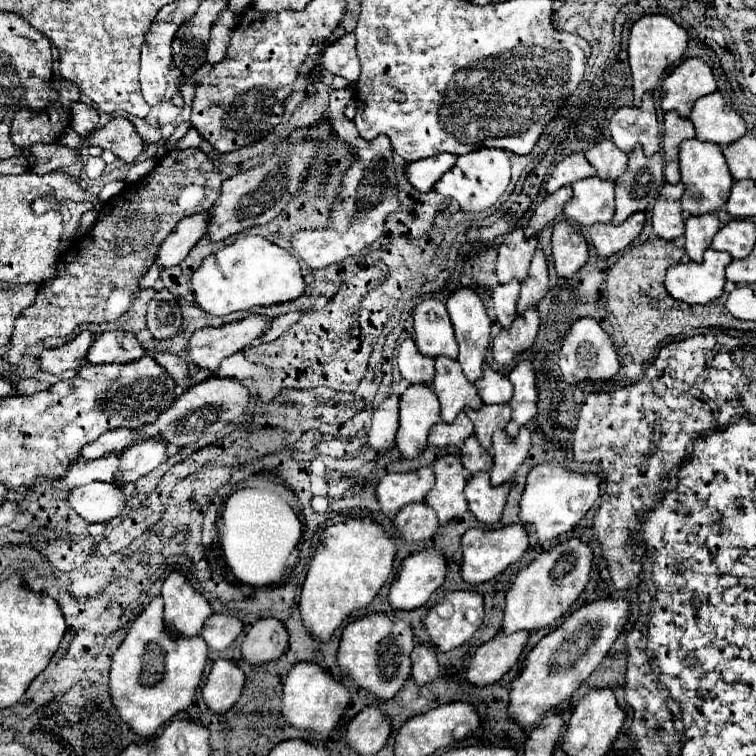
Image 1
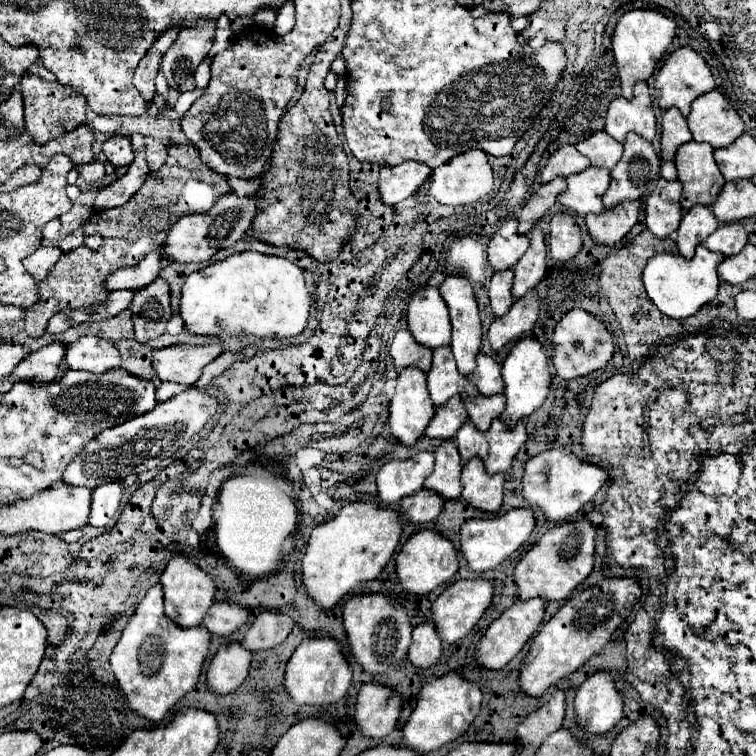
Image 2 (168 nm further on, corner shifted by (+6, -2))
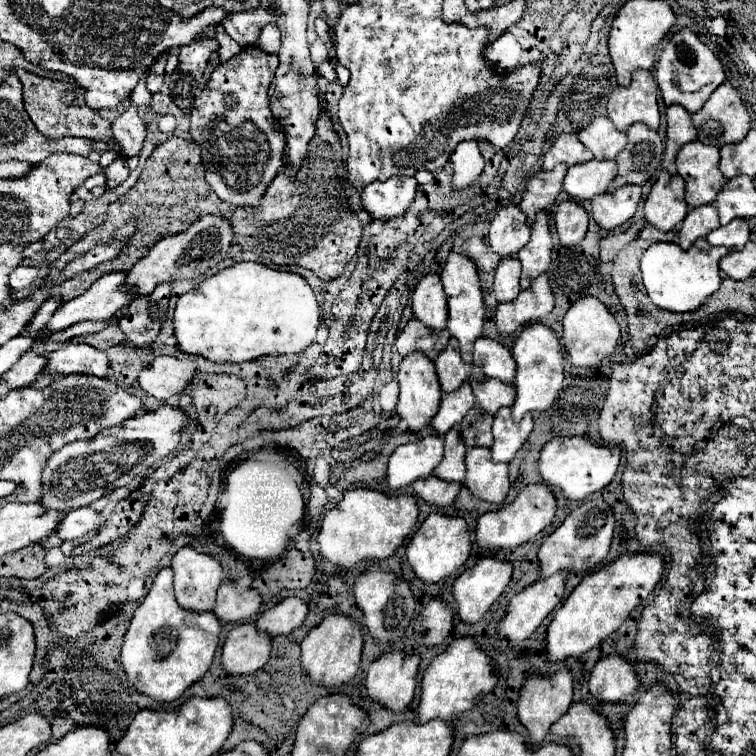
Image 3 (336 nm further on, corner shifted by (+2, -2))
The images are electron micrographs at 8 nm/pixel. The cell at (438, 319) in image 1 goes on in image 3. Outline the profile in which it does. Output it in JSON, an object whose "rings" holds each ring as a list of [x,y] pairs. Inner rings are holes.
{"rings":[[[438,274],[424,276],[412,296],[414,318],[430,330],[444,330],[448,324],[448,304]]]}

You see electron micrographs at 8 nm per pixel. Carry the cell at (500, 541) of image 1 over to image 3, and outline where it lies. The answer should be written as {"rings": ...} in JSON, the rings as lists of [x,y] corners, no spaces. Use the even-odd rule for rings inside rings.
{"rings":[[[534,484],[534,486],[526,486],[514,502],[506,504],[500,510],[492,510],[486,512],[478,518],[478,526],[476,526],[476,542],[480,546],[480,550],[514,550],[518,546],[522,546],[524,542],[528,542],[530,538],[534,538],[536,534],[540,534],[552,520],[556,512],[556,498],[554,494],[548,490],[548,486],[544,484]]]}

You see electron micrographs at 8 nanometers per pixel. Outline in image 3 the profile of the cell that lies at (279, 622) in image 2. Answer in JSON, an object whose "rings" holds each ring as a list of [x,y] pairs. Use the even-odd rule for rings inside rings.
{"rings":[[[284,598],[280,604],[266,610],[258,618],[258,622],[256,622],[258,634],[266,634],[270,638],[290,634],[292,630],[302,626],[306,614],[308,614],[308,604],[304,600]]]}

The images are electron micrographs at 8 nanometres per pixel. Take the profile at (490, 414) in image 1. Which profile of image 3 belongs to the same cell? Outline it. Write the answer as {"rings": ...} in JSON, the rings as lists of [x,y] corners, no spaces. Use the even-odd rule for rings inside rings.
{"rings":[[[484,380],[480,384],[472,384],[476,404],[488,412],[496,414],[504,406],[512,406],[512,384],[504,384],[500,380]]]}

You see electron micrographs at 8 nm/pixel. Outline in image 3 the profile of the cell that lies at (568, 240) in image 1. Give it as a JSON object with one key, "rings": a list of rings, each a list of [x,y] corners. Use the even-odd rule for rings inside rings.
{"rings":[[[574,200],[560,202],[554,218],[556,218],[558,240],[562,246],[572,248],[582,242],[586,228],[588,228],[588,214],[578,202],[574,202]]]}

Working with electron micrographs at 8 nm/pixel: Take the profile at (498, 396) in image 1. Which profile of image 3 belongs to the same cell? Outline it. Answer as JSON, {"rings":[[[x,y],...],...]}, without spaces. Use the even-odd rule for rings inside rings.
{"rings":[[[480,338],[474,344],[474,364],[482,368],[488,378],[498,378],[502,382],[512,382],[512,376],[516,372],[510,350],[488,338]]]}

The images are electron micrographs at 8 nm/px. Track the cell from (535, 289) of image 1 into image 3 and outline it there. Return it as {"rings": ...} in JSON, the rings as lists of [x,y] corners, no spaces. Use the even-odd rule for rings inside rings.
{"rings":[[[540,212],[540,216],[536,216],[532,224],[530,242],[518,254],[518,260],[522,262],[522,276],[520,276],[522,290],[528,290],[532,280],[548,270],[550,258],[552,258],[552,236],[548,228],[548,216],[546,212]]]}

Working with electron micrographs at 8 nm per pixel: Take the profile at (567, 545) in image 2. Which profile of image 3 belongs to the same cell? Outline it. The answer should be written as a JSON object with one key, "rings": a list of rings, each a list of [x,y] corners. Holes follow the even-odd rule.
{"rings":[[[602,498],[586,500],[582,506],[572,510],[570,516],[540,546],[540,550],[538,550],[540,576],[538,578],[544,580],[556,572],[580,574],[580,572],[592,570],[594,566],[600,566],[604,556],[608,554],[612,534],[614,534],[612,508]]]}

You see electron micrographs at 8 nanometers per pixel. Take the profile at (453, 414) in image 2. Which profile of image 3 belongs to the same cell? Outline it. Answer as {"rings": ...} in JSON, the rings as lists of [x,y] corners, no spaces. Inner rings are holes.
{"rings":[[[462,384],[456,392],[450,394],[442,394],[442,402],[440,402],[440,410],[438,414],[432,418],[430,426],[444,436],[450,428],[454,428],[456,424],[462,422],[462,418],[466,416],[466,412],[474,406],[474,396],[472,396],[472,388],[470,384]]]}

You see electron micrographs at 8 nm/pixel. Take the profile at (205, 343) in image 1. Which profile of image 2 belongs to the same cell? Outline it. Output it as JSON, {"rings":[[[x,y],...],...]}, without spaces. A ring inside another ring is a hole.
{"rings":[[[220,342],[208,344],[208,346],[176,344],[176,346],[156,350],[152,356],[152,364],[154,364],[156,376],[162,382],[192,386],[200,378],[202,368],[208,362],[212,362],[220,352],[222,352]]]}

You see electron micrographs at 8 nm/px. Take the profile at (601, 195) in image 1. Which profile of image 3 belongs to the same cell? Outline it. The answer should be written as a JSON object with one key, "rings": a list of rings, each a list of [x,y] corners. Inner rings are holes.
{"rings":[[[590,160],[578,166],[570,166],[564,178],[564,190],[576,200],[592,200],[598,194],[608,192],[612,180],[616,178],[614,160]]]}

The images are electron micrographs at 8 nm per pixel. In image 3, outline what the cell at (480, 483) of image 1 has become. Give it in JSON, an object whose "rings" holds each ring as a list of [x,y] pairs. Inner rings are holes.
{"rings":[[[488,448],[468,450],[464,486],[480,500],[502,504],[510,488],[508,464],[492,462]]]}

